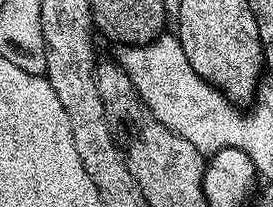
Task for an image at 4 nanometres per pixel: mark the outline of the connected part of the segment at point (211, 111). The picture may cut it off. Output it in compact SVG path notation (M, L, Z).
M160 35L148 45L131 47L131 65L135 65L135 78L131 81L143 81L143 89L155 89L155 110L151 113L162 125L169 127L173 135L181 135L181 139L189 139L197 151L210 155L222 149L239 149L239 117L237 125L231 117L235 107L228 101L219 90L214 89L193 67L189 67L189 59L185 59L185 51L181 47L178 36Z

